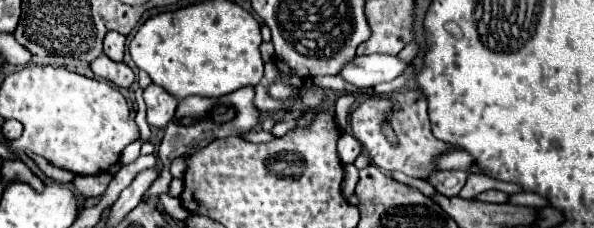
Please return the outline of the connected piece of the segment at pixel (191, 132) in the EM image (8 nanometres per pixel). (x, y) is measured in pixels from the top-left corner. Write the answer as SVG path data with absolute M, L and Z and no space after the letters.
M243 87L231 95L219 97L219 99L207 99L207 97L187 97L179 101L179 107L175 111L175 117L165 127L165 137L157 149L157 157L161 163L161 175L151 185L151 191L147 191L147 197L157 197L161 193L169 195L169 165L173 159L181 157L185 151L193 149L199 141L207 137L231 137L239 133L251 131L259 123L259 111L253 107L253 87Z

